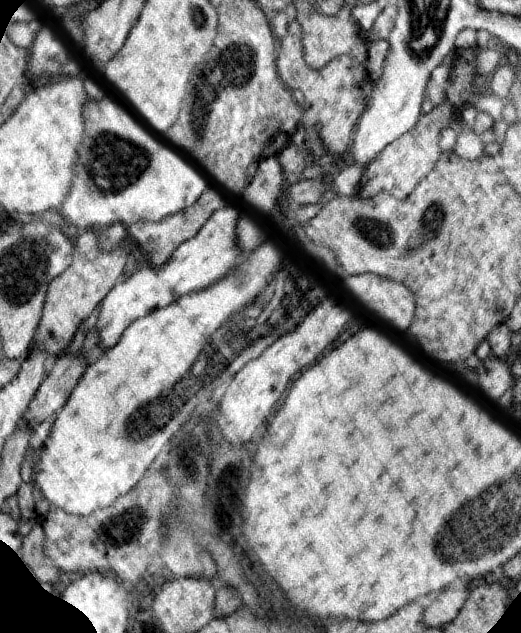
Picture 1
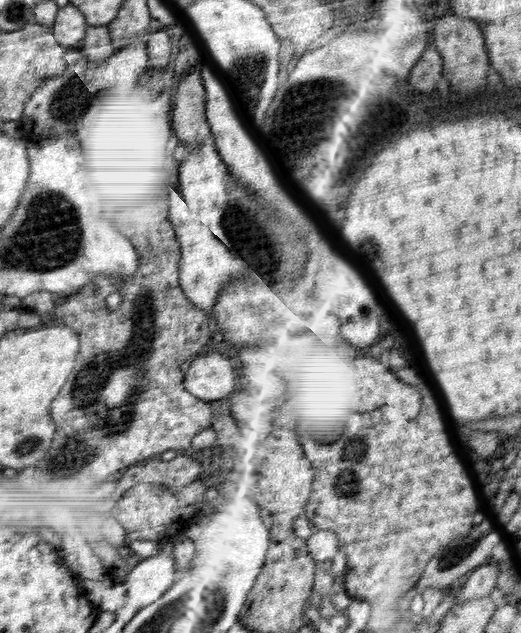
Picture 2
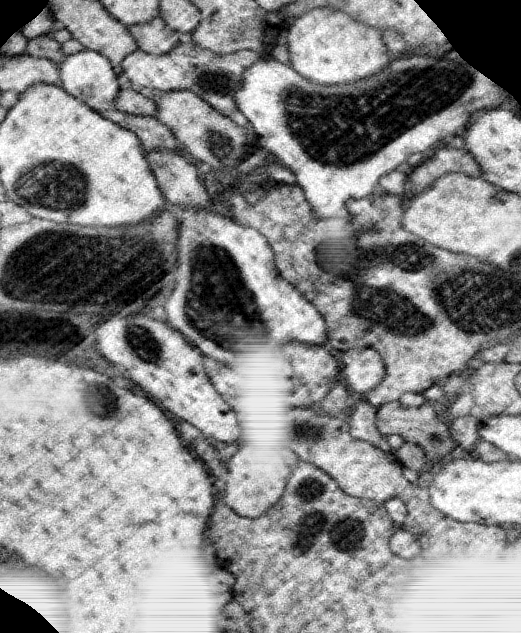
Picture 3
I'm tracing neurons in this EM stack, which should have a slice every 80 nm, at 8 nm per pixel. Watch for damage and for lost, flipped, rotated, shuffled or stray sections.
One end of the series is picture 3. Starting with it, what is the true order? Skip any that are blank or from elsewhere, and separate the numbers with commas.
3, 2, 1

